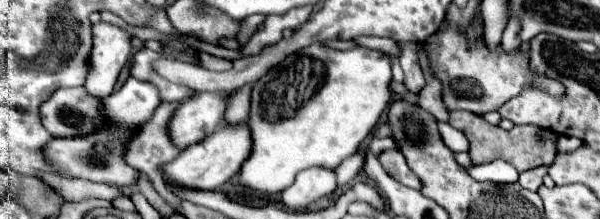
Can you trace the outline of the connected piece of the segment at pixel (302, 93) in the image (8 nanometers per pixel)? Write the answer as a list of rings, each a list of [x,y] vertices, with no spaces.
[[[313,43],[285,57],[279,65],[271,67],[251,91],[249,129],[253,147],[239,171],[239,185],[257,195],[277,195],[293,185],[301,169],[323,167],[335,171],[347,157],[355,155],[359,143],[371,133],[383,109],[389,103],[391,81],[389,57],[381,51],[355,47],[351,51],[337,51],[323,43]]]

